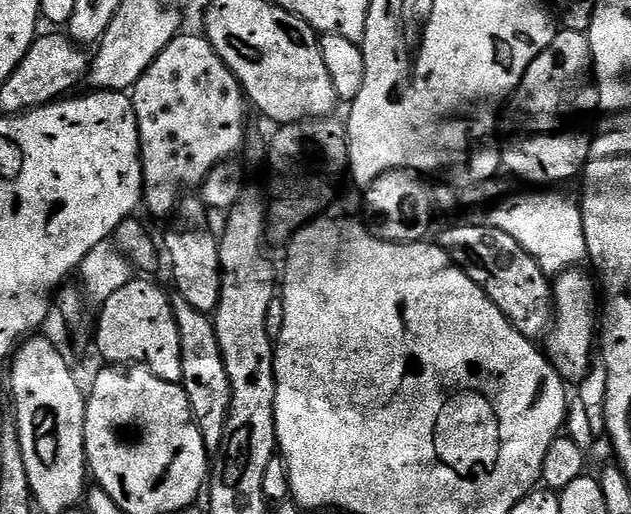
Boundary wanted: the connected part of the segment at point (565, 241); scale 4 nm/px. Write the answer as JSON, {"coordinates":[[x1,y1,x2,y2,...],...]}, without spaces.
{"coordinates":[[497,182,481,187,480,201,476,204,475,219,487,228,502,230,502,234,510,234,530,258,542,266,542,270,550,278,561,272,567,272,583,265,588,260,586,234,582,226,580,205,574,199,563,196,560,190,528,190,532,192,516,192,513,196,500,196,504,188]]}

